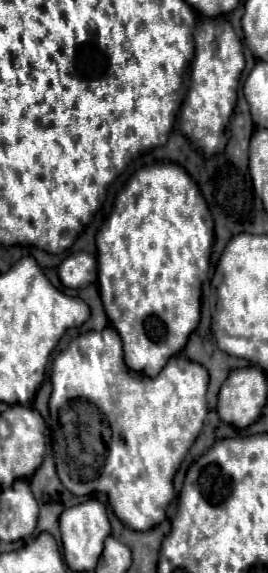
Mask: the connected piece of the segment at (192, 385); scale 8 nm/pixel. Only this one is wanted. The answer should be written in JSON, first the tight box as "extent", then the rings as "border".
{"extent":[50,326,208,530],"border":[[[108,326],[104,332],[89,331],[80,334],[70,342],[70,346],[52,360],[51,368],[52,393],[50,396],[50,417],[58,421],[58,411],[62,404],[74,398],[86,398],[96,404],[108,422],[112,435],[107,444],[108,455],[100,478],[92,482],[74,482],[68,476],[66,464],[58,458],[58,474],[62,484],[76,496],[86,496],[90,492],[104,492],[108,496],[114,514],[122,524],[132,530],[150,530],[166,520],[166,508],[174,498],[174,474],[180,468],[184,456],[194,444],[196,436],[204,426],[208,414],[206,406],[206,388],[208,388],[208,370],[184,356],[172,356],[170,362],[162,368],[156,378],[130,372],[124,364],[123,346],[118,332]]]}

